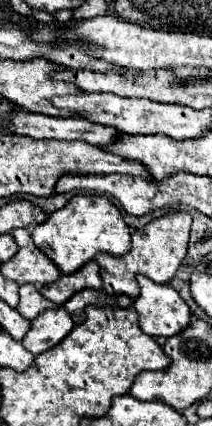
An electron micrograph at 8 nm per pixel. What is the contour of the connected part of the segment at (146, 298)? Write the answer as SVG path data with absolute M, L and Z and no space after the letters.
M140 275L140 295L134 301L138 325L146 335L172 337L190 323L190 309L170 285L158 285Z

